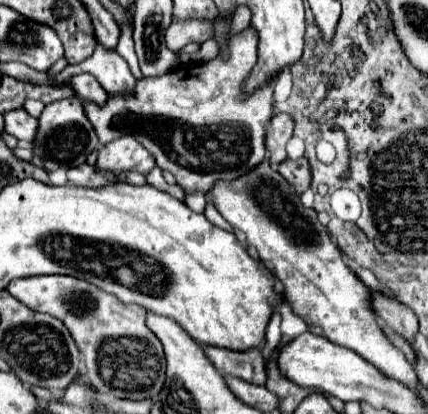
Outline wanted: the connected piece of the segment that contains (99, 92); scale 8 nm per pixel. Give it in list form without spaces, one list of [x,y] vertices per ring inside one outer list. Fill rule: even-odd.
[[[89,73],[73,75],[69,85],[73,87],[75,95],[81,95],[81,99],[93,99],[93,103],[103,103],[107,99],[107,91]]]

